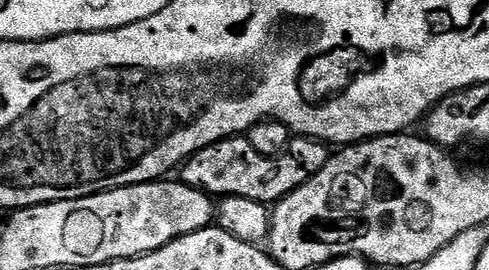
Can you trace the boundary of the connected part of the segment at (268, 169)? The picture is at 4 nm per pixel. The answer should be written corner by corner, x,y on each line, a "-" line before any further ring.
233,137
212,143
185,159
179,168
178,179
186,186
213,197
237,195
265,205
275,205
294,189
306,185
306,181
327,165
329,158
329,144
319,139
293,138
281,155
271,159
254,149
251,138

